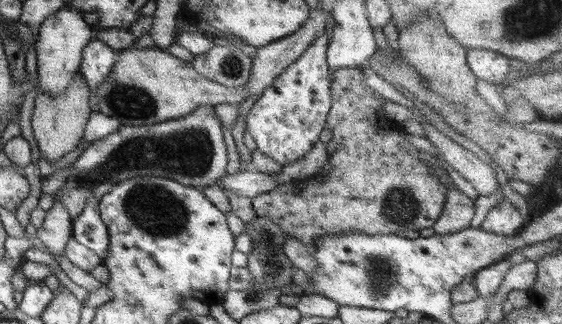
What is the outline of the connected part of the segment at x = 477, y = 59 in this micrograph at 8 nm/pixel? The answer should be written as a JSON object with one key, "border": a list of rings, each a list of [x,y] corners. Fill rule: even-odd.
{"border":[[[468,49],[466,58],[467,65],[477,78],[482,78],[497,86],[506,80],[511,70],[510,59],[493,50]]]}

